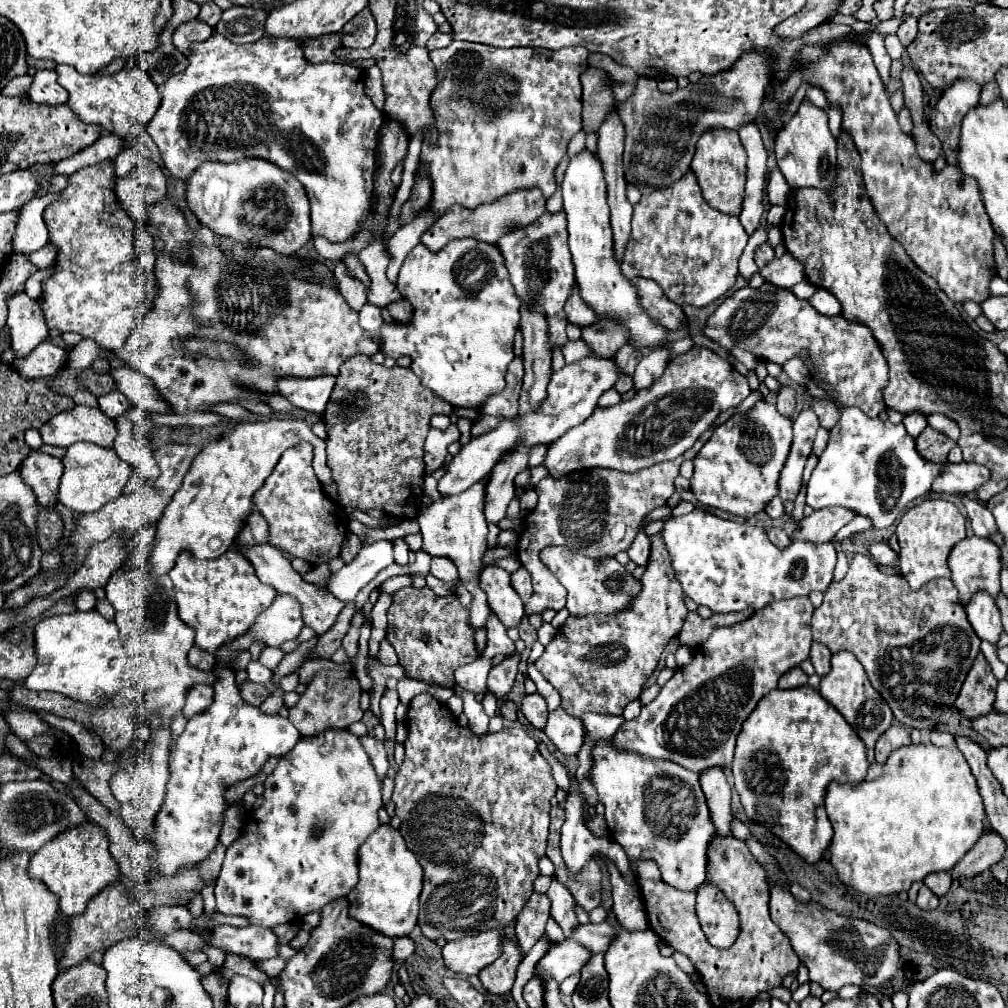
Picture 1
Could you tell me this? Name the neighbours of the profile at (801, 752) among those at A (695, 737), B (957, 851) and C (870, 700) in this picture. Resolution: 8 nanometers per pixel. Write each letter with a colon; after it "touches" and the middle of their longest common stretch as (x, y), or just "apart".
A: touches (743, 723)
B: touches (824, 803)
C: touches (843, 718)

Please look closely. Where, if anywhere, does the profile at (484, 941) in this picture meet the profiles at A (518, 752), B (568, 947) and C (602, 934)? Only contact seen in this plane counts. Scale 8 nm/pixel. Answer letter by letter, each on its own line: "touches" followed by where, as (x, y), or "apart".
A: touches (476, 934)
B: apart
C: apart

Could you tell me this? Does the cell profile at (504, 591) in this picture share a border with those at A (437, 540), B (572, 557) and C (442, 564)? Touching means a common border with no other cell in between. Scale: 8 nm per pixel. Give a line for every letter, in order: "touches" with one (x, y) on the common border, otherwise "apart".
A: touches (483, 590)
B: apart
C: apart

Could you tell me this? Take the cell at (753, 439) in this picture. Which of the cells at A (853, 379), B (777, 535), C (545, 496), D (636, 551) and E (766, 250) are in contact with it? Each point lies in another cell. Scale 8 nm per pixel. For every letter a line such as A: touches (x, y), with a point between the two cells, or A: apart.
A: apart
B: apart
C: touches (703, 445)
D: apart
E: apart

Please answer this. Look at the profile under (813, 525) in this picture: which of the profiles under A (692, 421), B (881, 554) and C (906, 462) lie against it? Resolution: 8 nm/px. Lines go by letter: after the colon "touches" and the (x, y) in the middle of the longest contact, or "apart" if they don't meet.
A: apart
B: apart
C: touches (838, 505)

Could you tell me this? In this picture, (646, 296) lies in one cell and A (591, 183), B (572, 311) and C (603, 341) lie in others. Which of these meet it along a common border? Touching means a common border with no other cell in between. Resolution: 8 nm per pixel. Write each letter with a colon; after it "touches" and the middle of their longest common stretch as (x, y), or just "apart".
A: touches (644, 310)
B: apart
C: apart

